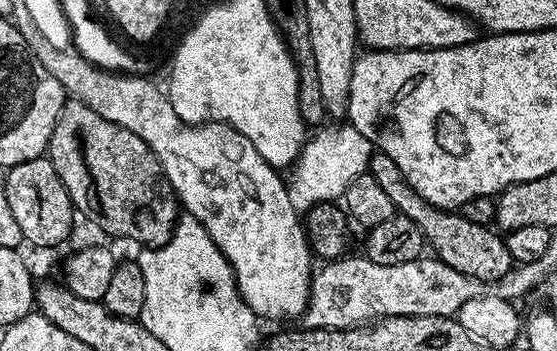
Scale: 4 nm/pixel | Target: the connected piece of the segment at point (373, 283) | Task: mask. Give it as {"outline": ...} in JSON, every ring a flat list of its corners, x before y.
{"outline":[[368,257,349,258,326,262,322,266,325,268,312,276,309,303,303,316,306,328,327,327,338,331,360,327,388,315,456,316,463,304,483,291,479,280,451,269,436,257,422,257,403,265,379,265]]}

